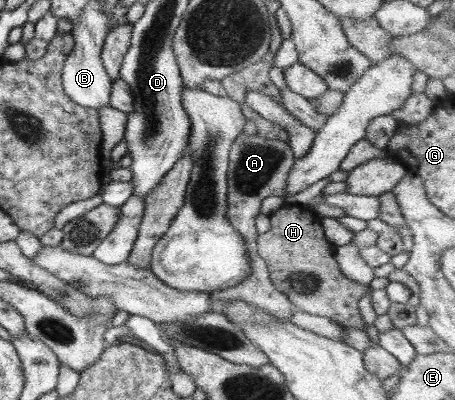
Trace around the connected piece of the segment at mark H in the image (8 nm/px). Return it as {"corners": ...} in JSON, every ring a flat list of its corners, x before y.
{"corners":[[289,204,271,214,269,222,269,229,259,234,256,241,273,287,303,312,329,318,343,328,366,330,358,305,367,287,341,273,334,257,335,246,325,238,318,214,307,206]]}

